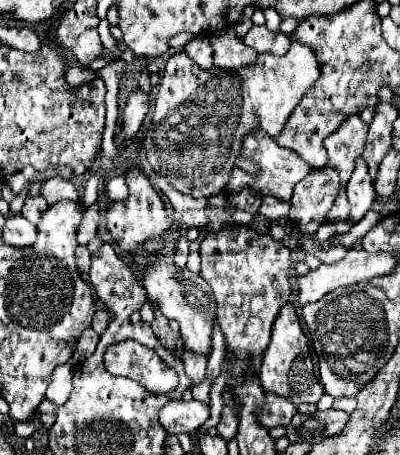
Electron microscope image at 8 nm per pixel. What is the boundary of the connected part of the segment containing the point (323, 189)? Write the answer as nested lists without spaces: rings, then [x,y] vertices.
[[[333,168],[309,172],[301,184],[295,186],[291,198],[289,220],[297,234],[313,234],[325,220],[339,192],[339,176]]]

